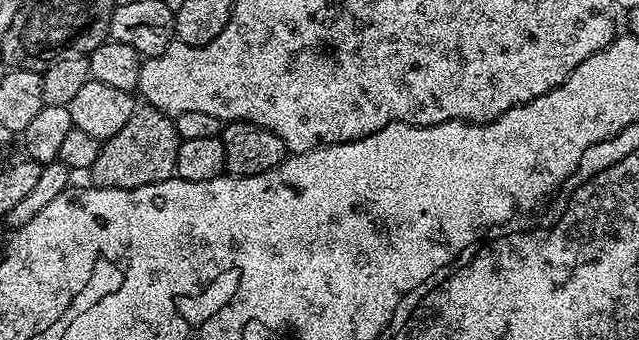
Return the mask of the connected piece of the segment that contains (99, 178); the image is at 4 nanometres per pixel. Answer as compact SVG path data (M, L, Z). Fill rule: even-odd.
M147 104L137 105L125 126L114 132L114 136L103 139L98 160L94 160L90 171L91 185L133 190L146 184L164 182L175 175L181 141L176 123L169 115Z

